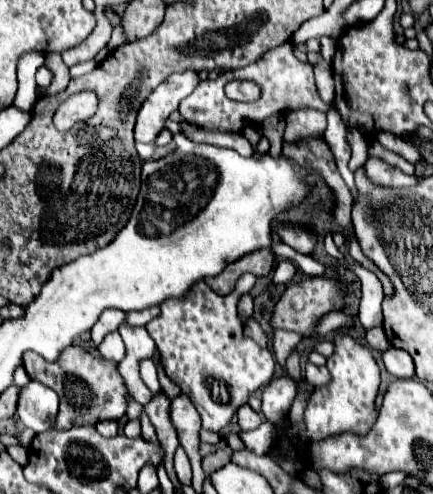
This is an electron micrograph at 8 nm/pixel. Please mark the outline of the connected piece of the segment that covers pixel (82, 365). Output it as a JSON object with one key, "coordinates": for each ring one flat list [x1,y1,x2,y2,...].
{"coordinates":[[71,345,55,363,45,361,37,353,25,353,23,367,31,379,47,381,47,385,51,385,59,395,59,411,53,425,57,431,71,429,75,425,97,425,103,419,121,419,125,415,127,389,117,371,117,363,113,361,99,361,81,347]]}

